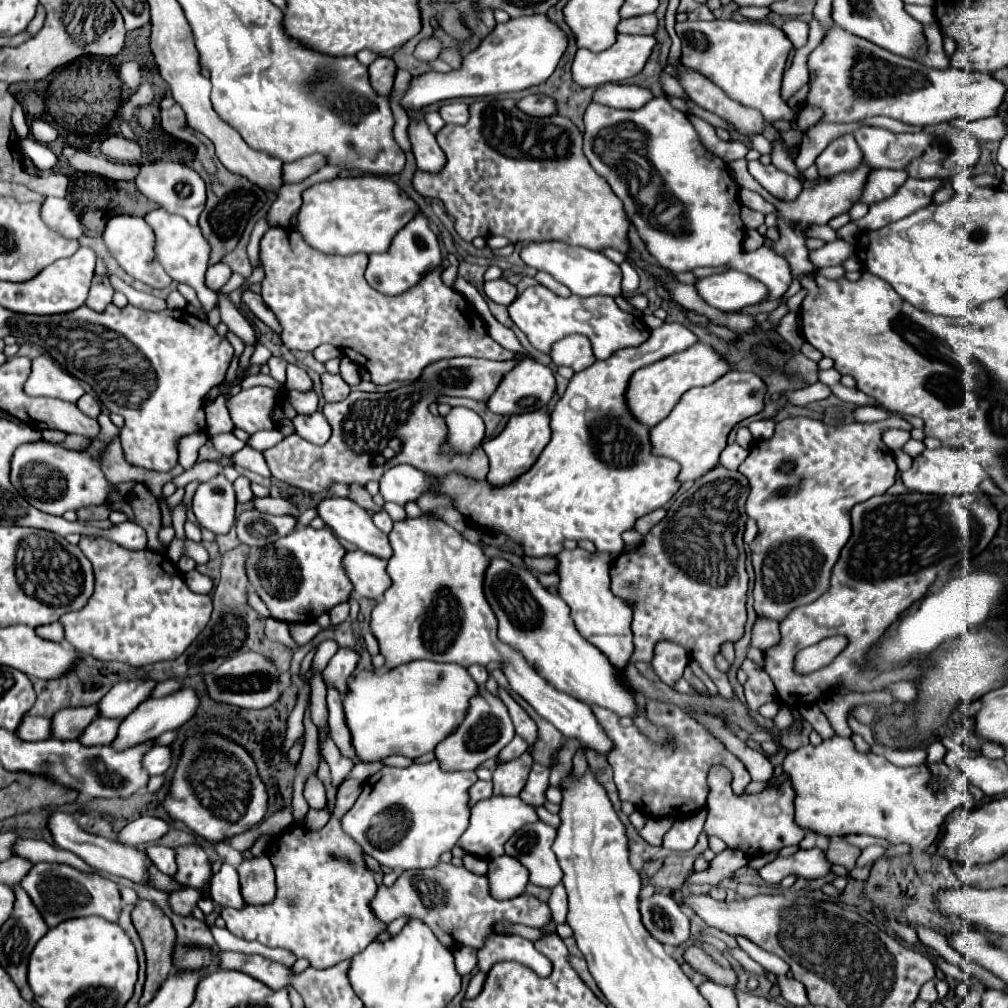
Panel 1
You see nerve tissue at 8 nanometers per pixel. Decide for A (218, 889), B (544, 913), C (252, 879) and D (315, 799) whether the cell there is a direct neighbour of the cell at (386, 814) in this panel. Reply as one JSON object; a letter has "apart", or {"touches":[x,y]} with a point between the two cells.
{"A":"apart","B":{"touches":[420,868]},"C":"apart","D":"apart"}

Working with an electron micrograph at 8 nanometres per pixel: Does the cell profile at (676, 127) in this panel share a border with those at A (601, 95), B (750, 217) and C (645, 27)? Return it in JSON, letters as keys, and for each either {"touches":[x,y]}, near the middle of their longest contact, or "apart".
{"A":{"touches":[623,108]},"B":{"touches":[740,216]},"C":"apart"}

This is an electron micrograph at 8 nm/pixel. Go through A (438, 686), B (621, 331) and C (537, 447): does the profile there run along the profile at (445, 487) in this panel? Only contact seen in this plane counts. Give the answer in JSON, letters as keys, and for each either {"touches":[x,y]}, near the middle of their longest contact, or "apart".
{"A":"apart","B":{"touches":[626,347]},"C":{"touches":[532,464]}}

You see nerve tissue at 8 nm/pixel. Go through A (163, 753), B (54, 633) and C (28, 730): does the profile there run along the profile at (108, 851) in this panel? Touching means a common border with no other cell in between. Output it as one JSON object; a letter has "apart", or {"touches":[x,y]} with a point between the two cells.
{"A":"apart","B":"apart","C":"apart"}

